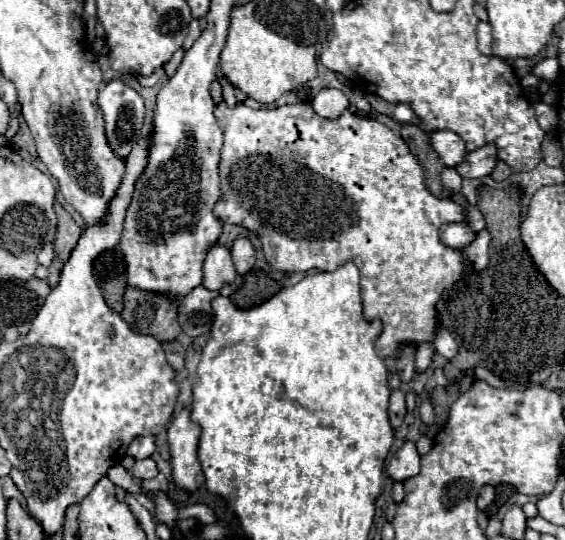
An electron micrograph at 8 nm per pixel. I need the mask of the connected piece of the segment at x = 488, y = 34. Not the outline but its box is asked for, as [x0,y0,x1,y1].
[476,23,492,57]

